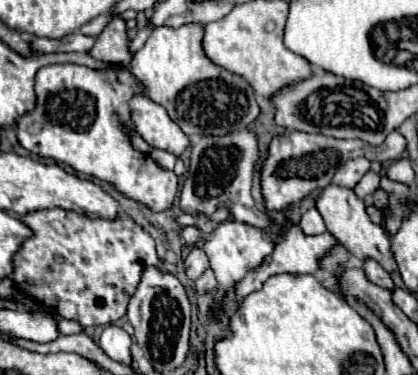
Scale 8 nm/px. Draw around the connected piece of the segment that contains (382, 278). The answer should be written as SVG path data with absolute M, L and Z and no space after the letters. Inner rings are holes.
M366 259L366 261L364 261L364 271L366 271L366 277L368 277L372 283L376 283L376 285L380 285L380 287L384 287L384 289L392 289L392 287L394 287L390 273L386 273L386 271L380 267L380 263L376 263L376 261L372 261L372 259Z

